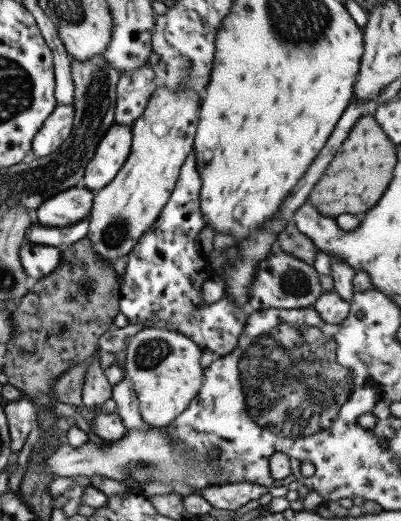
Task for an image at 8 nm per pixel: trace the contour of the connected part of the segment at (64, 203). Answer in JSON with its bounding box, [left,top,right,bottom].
[32,185,93,228]

